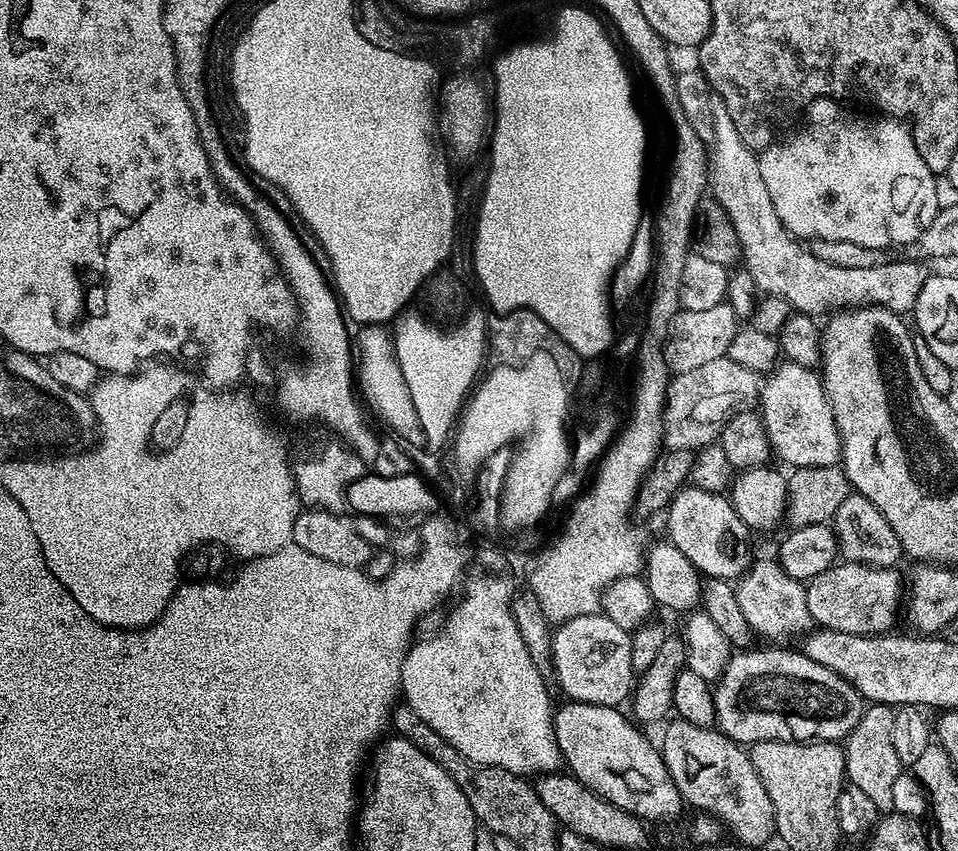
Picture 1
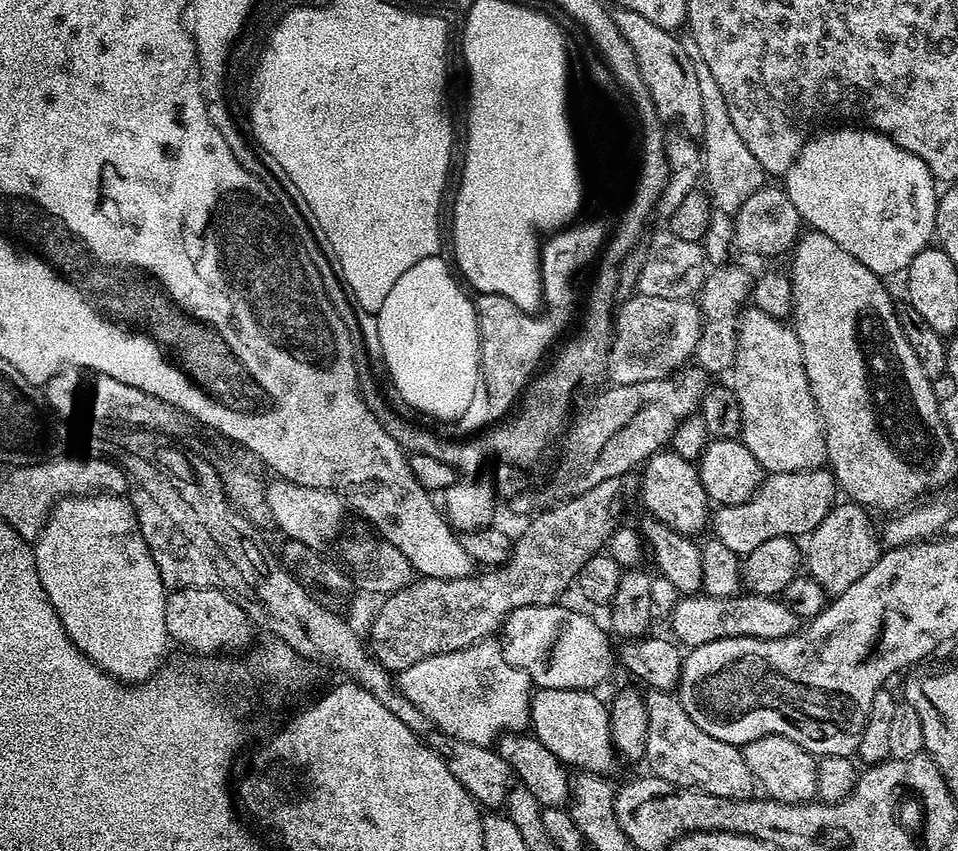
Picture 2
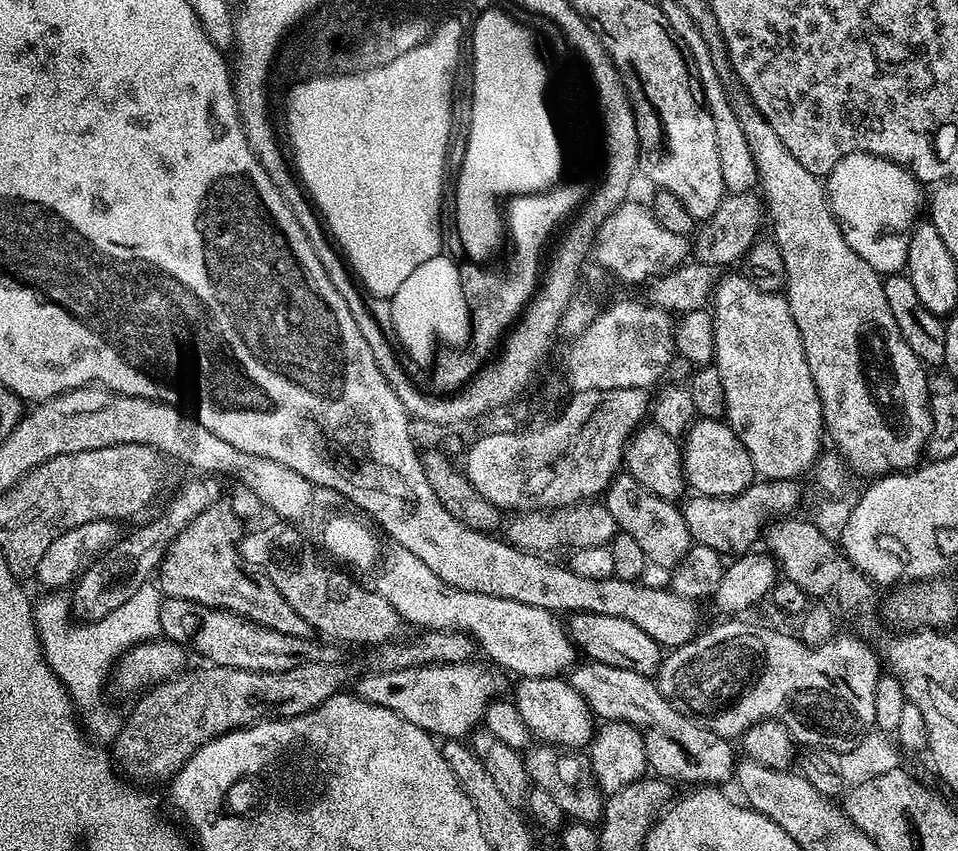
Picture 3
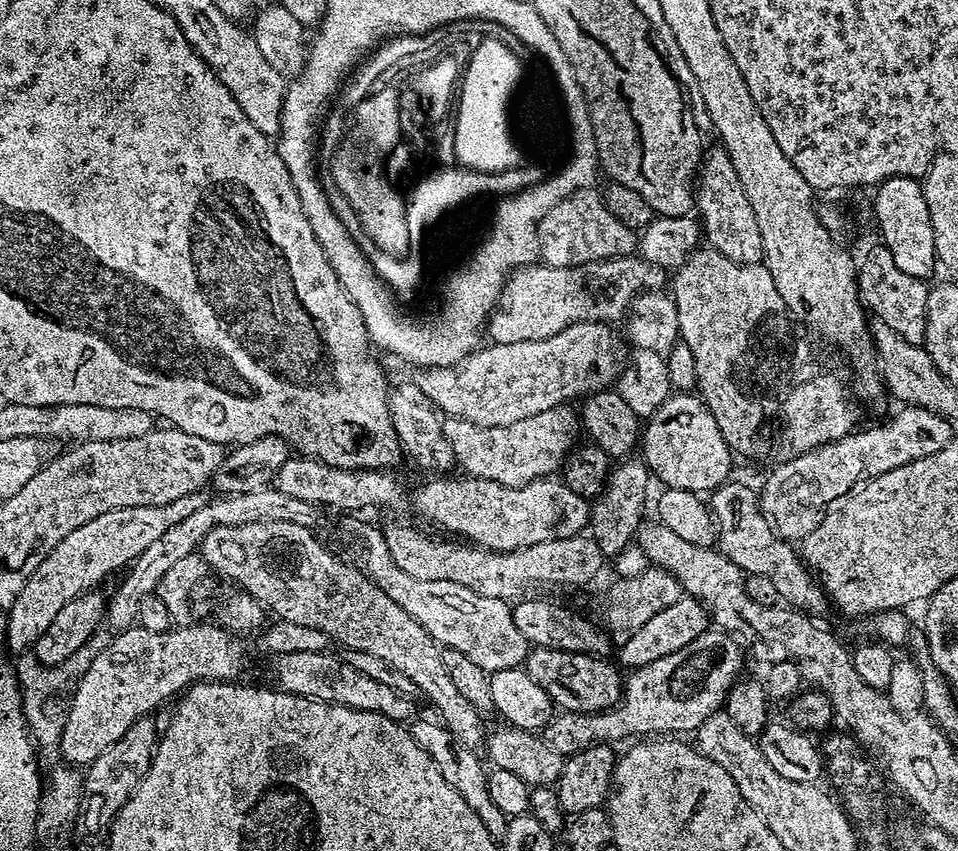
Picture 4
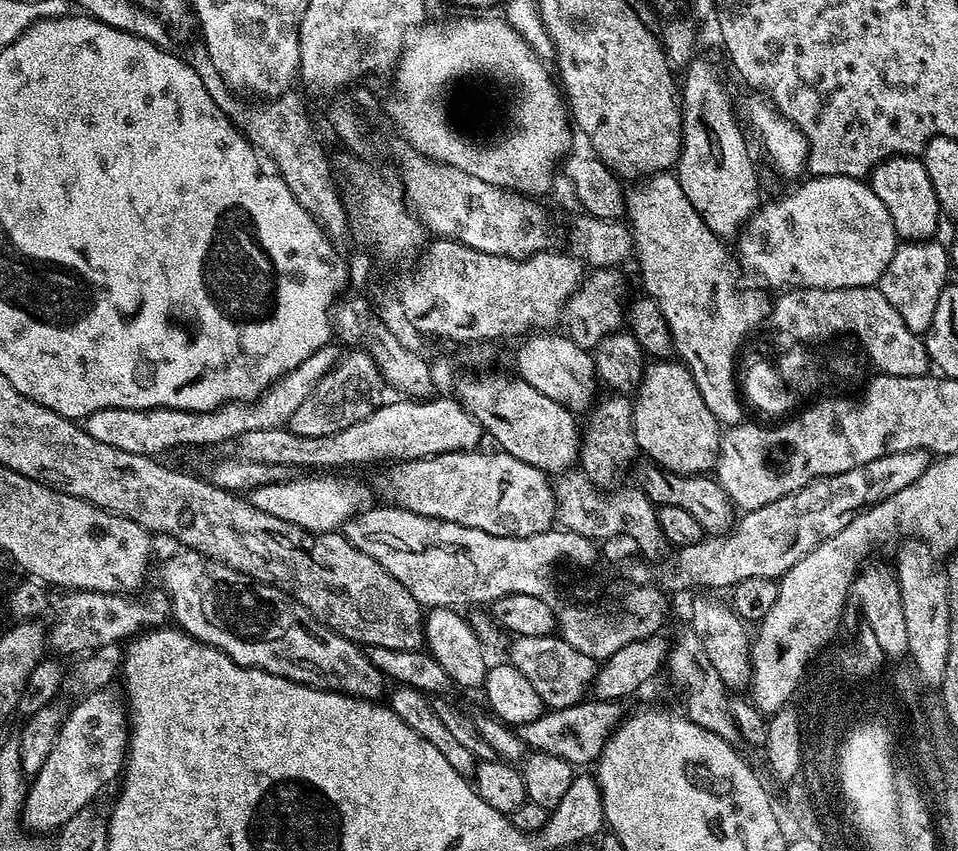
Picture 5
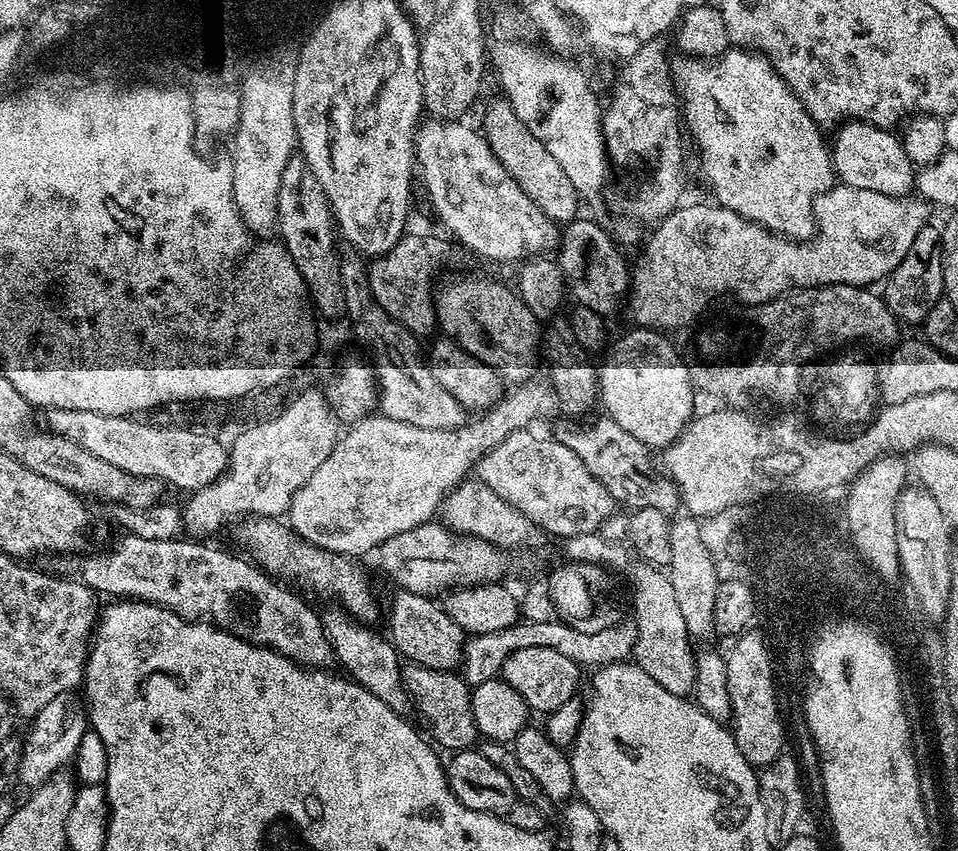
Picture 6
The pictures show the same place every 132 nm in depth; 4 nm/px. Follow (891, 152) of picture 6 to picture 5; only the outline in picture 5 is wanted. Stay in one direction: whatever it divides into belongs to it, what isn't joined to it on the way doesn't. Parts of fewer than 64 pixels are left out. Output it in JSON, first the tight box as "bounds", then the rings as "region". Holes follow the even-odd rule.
{"bounds":[870,156,942,241],"region":[[[889,156],[870,173],[870,185],[889,210],[894,230],[901,241],[927,241],[937,235],[936,227],[942,221],[942,213],[923,159],[916,156]]]}

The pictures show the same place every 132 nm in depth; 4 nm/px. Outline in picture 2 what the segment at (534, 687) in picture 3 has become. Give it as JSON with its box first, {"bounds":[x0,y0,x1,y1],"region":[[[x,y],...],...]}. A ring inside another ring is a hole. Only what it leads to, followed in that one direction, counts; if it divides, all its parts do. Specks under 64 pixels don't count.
{"bounds":[530,688,616,775],"region":[[[540,688],[534,696],[530,724],[535,736],[567,767],[607,775],[616,759],[607,703],[589,689]]]}

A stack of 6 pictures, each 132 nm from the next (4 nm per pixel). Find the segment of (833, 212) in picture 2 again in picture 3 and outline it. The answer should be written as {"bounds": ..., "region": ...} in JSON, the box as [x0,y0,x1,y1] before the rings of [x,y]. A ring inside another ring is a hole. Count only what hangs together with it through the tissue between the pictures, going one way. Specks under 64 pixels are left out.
{"bounds":[826,152,921,274],"region":[[[852,152],[840,159],[826,180],[832,188],[856,188],[848,208],[860,212],[864,207],[872,211],[872,216],[852,216],[842,231],[845,240],[853,250],[878,274],[896,274],[904,268],[908,256],[909,229],[917,223],[920,212],[921,185],[912,173],[898,164],[892,164],[883,156],[871,156],[865,152]]]}

